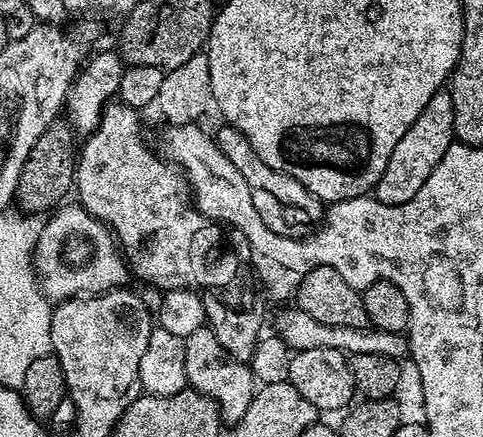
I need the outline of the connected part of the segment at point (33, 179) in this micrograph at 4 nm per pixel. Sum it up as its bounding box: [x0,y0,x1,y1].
[17,117,77,212]

